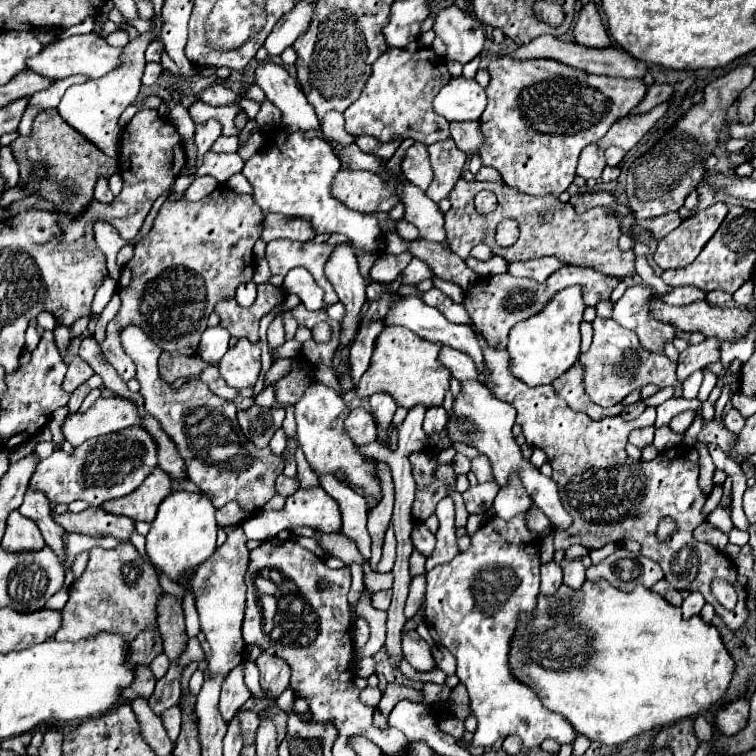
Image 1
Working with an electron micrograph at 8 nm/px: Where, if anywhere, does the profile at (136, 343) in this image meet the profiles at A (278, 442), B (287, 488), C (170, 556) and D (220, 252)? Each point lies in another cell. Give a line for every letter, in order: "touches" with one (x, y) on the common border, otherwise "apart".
A: touches (273, 452)
B: touches (275, 482)
C: touches (209, 499)
D: touches (126, 352)

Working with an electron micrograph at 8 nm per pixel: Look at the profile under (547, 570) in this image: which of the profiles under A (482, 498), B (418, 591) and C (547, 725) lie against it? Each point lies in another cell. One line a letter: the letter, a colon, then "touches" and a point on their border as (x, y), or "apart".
A: apart
B: apart
C: touches (539, 577)

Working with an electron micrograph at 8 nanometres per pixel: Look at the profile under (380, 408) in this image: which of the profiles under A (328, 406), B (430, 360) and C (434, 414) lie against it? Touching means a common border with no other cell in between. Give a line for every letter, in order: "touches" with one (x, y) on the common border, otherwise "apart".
A: apart
B: touches (387, 393)
C: apart

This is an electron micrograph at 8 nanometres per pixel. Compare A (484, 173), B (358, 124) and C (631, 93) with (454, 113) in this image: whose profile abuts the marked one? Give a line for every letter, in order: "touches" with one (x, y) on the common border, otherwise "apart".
A: apart
B: touches (434, 109)
C: touches (486, 105)

